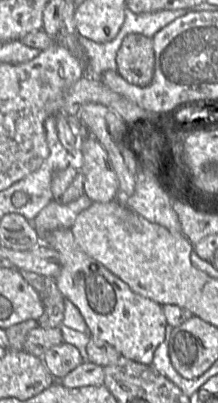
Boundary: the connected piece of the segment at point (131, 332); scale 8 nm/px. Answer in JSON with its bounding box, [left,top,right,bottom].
[41,229,167,365]

